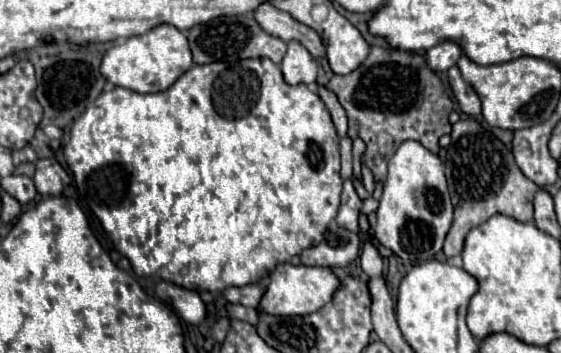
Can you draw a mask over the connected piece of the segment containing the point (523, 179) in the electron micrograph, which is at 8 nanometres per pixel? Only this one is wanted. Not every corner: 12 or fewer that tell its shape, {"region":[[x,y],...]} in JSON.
{"region":[[473,118],[453,126],[445,176],[455,220],[443,246],[493,214],[533,222],[539,186]]}

